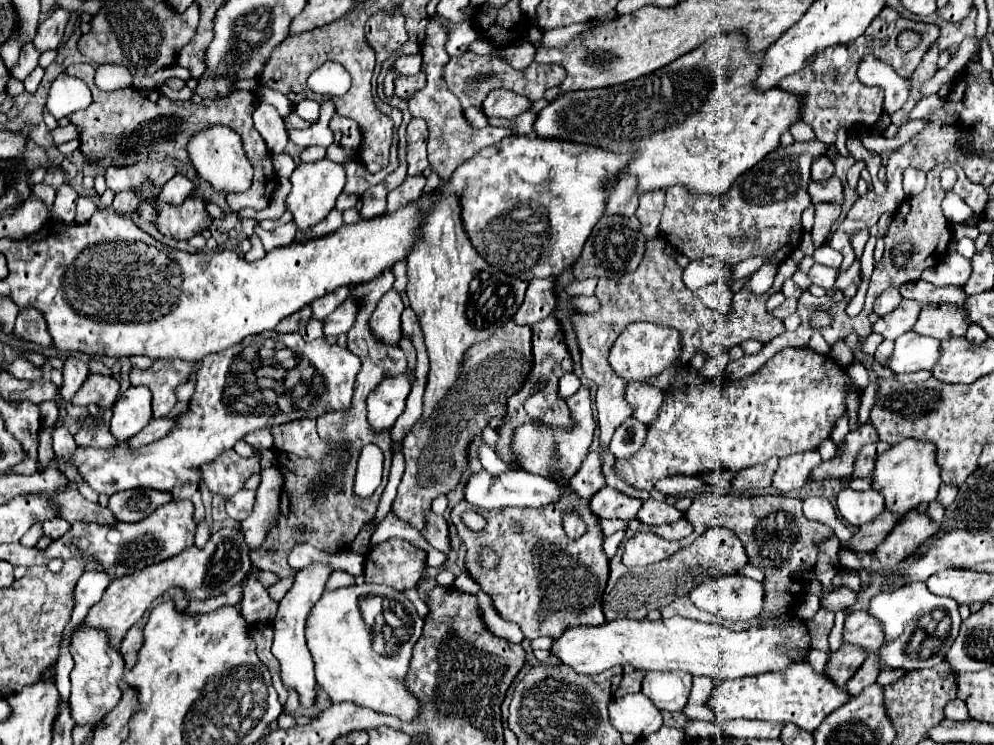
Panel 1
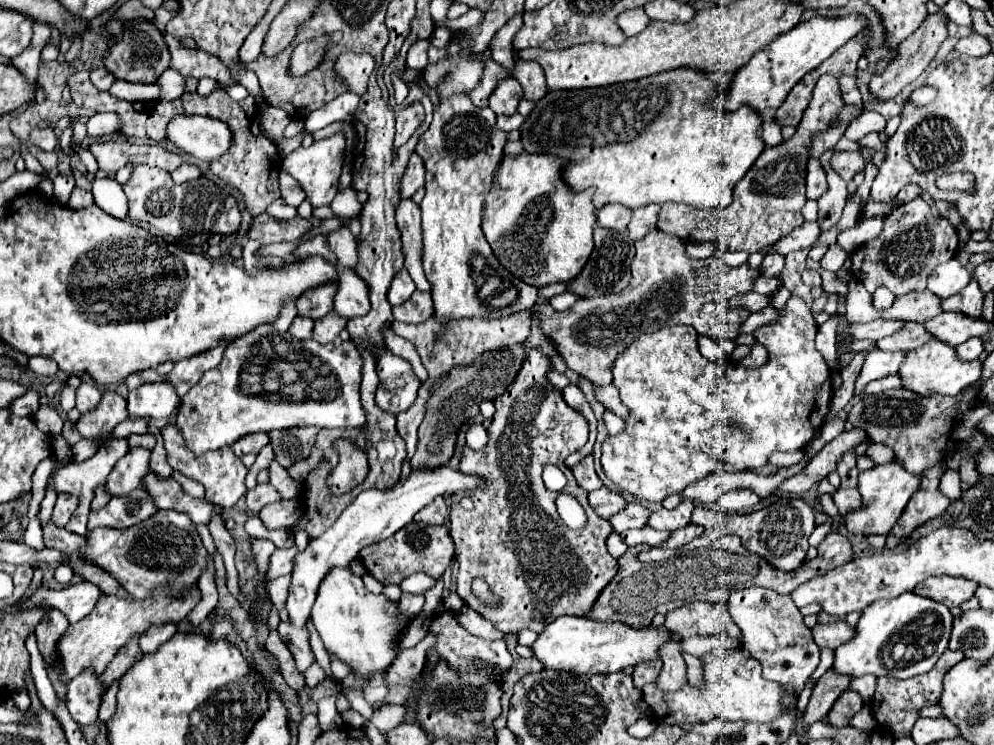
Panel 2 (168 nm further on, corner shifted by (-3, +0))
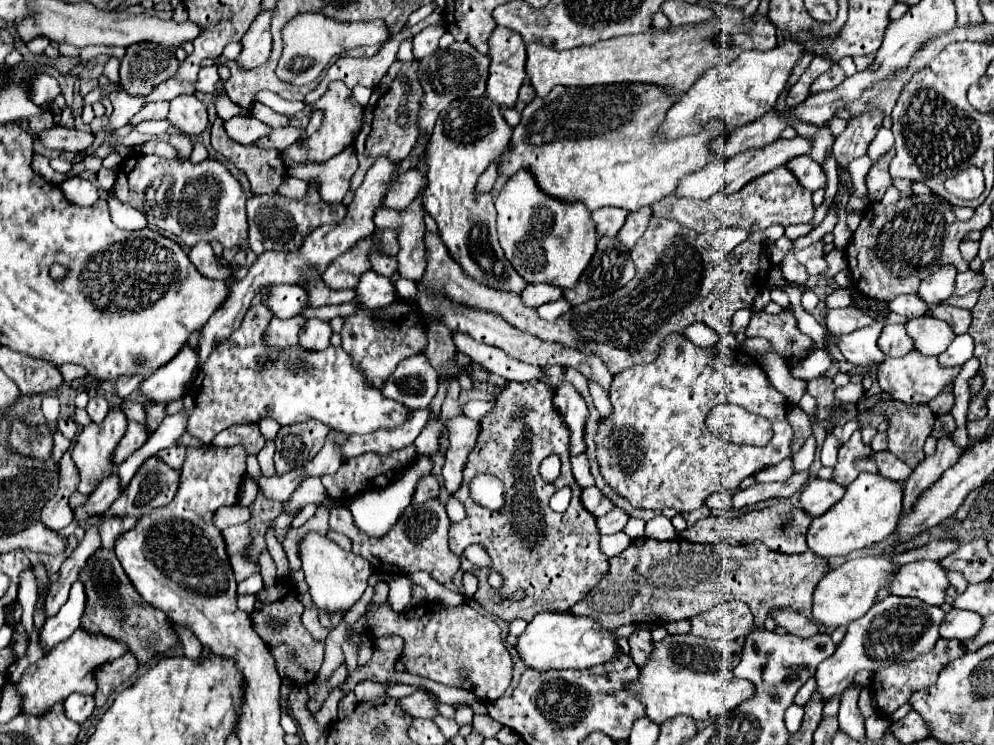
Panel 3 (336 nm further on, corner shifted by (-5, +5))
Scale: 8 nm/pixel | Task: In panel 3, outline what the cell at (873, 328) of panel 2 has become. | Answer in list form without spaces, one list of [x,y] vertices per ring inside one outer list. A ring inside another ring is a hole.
[[[847,306],[847,308],[839,308],[839,310],[827,310],[825,322],[827,322],[827,328],[829,328],[831,334],[845,336],[845,334],[851,334],[851,332],[855,332],[859,328],[871,326],[873,318],[859,312],[853,306]]]

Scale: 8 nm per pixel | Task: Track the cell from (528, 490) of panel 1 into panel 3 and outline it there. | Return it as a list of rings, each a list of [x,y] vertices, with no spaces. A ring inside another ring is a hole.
[[[419,456],[409,468],[405,468],[399,476],[395,476],[387,486],[383,488],[375,488],[375,490],[367,490],[361,492],[357,496],[351,498],[349,502],[349,510],[353,514],[353,524],[367,536],[373,538],[381,538],[387,536],[389,530],[393,528],[393,524],[399,520],[399,516],[403,514],[403,510],[411,504],[413,494],[417,490],[417,484],[423,476],[431,476],[433,474],[433,460],[427,456]]]

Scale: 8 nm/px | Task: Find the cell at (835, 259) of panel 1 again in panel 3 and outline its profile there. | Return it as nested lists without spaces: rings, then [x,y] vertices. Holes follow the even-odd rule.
[[[817,256],[817,258],[809,258],[807,264],[805,264],[807,272],[813,276],[813,274],[821,274],[823,270],[827,270],[827,260],[823,256]]]

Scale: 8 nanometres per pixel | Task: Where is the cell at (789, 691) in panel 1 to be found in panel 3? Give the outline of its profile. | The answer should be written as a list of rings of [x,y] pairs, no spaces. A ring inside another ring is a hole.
[[[693,634],[665,636],[661,642],[655,642],[653,660],[645,664],[637,682],[631,684],[631,690],[641,694],[647,718],[657,724],[679,714],[691,716],[693,720],[721,716],[755,694],[755,686],[749,680],[733,676],[739,652],[741,644],[735,640],[705,640]]]

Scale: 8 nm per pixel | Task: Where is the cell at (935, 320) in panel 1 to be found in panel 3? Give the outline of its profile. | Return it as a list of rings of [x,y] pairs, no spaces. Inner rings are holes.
[[[905,324],[885,326],[879,336],[879,348],[885,352],[885,356],[905,356],[913,350],[913,340],[909,338]]]

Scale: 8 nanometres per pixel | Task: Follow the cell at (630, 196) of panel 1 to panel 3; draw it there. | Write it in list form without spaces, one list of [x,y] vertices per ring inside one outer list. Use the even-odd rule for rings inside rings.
[[[605,206],[605,208],[599,208],[595,212],[591,212],[591,218],[597,226],[597,232],[599,234],[605,234],[605,236],[615,236],[621,226],[625,224],[625,218],[627,218],[627,210],[625,208],[611,208],[611,206]]]

